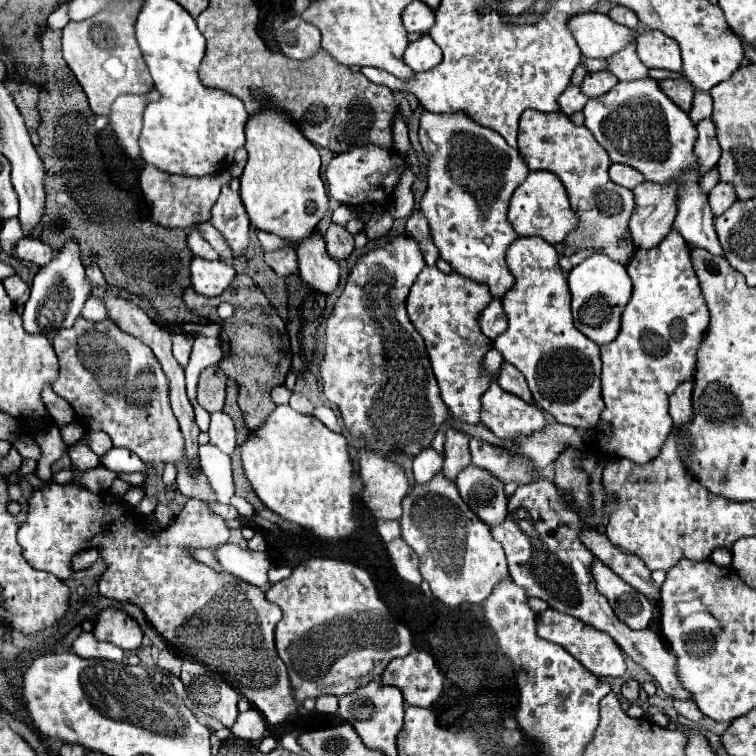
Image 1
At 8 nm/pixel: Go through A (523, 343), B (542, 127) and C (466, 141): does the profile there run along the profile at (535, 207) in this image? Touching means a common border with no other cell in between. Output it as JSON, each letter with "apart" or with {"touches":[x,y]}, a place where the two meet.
{"A":{"touches":[538,236]},"B":{"touches":[566,195]},"C":{"touches":[509,205]}}

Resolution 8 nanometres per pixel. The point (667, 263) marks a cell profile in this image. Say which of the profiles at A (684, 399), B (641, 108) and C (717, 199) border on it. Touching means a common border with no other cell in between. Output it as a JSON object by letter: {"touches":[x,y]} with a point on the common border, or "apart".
{"A":{"touches":[670,395]},"B":{"touches":[682,237]},"C":"apart"}

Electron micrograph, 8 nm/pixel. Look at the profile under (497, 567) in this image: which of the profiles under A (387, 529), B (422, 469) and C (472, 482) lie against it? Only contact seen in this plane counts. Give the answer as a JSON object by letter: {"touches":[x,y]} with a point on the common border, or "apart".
{"A":{"touches":[400,528]},"B":{"touches":[429,479]},"C":{"touches":[469,505]}}

